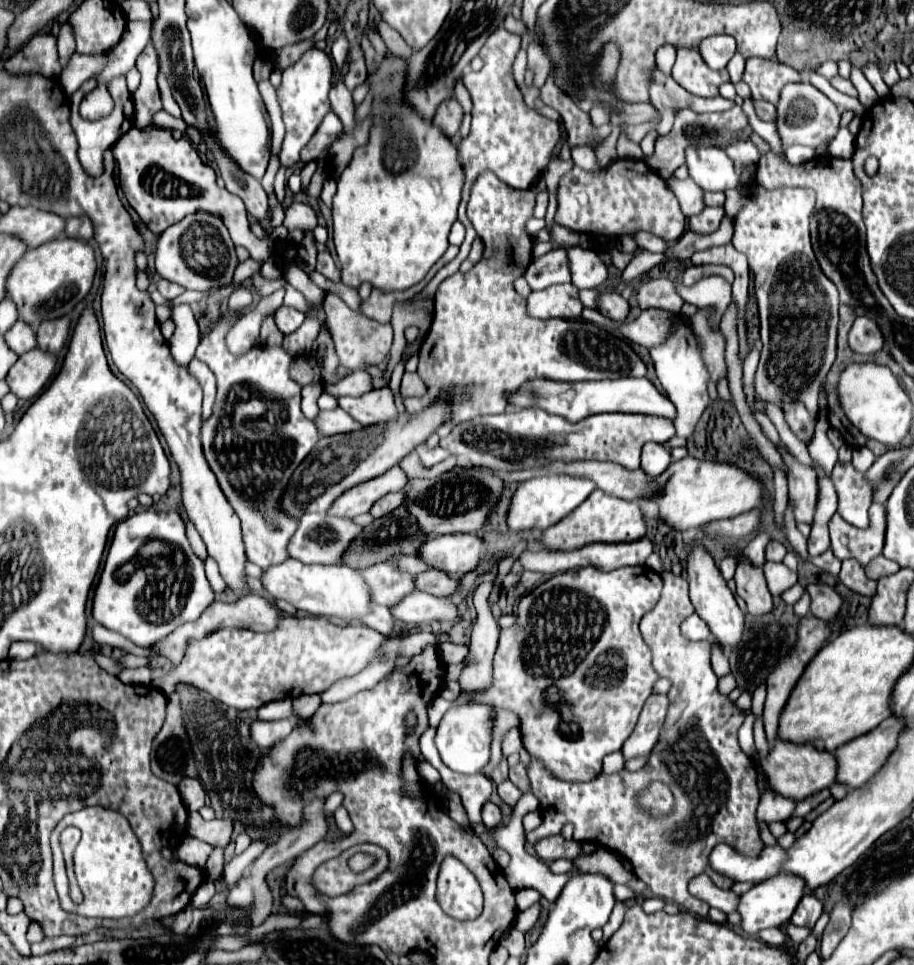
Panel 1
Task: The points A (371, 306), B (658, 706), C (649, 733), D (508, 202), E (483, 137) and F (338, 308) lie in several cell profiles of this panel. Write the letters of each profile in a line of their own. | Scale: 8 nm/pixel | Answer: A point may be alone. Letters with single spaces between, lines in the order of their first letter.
A
B C
D
E
F

